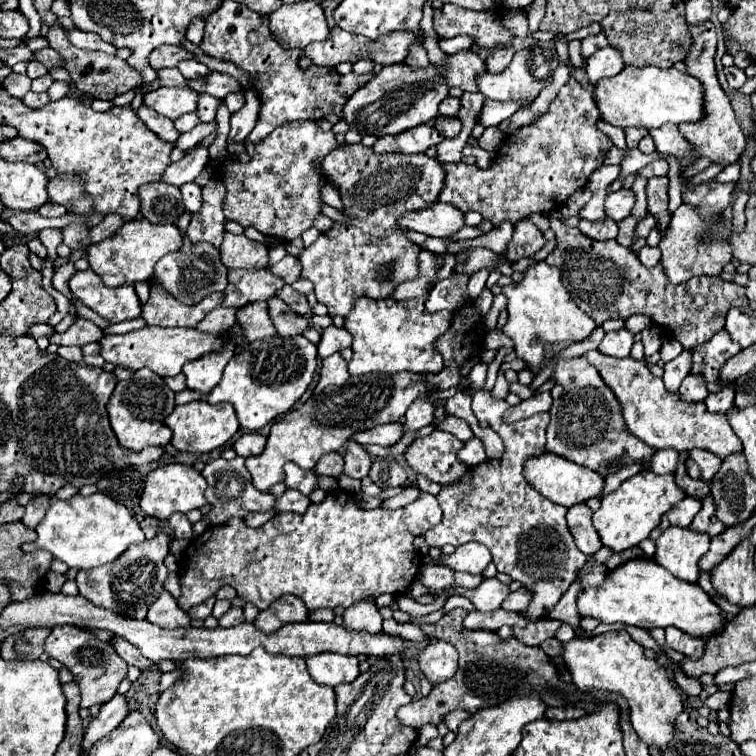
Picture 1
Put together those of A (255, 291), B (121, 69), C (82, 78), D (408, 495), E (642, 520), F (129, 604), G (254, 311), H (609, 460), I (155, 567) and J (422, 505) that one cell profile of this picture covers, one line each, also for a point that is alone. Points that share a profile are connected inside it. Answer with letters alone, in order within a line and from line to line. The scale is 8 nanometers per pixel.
A
B C
D
E
F I
G
H
J

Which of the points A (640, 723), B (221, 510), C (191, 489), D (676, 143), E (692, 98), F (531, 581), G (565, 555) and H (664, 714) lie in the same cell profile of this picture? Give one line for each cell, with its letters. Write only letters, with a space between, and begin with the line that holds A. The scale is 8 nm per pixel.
A H
B
C
D
E
F G

